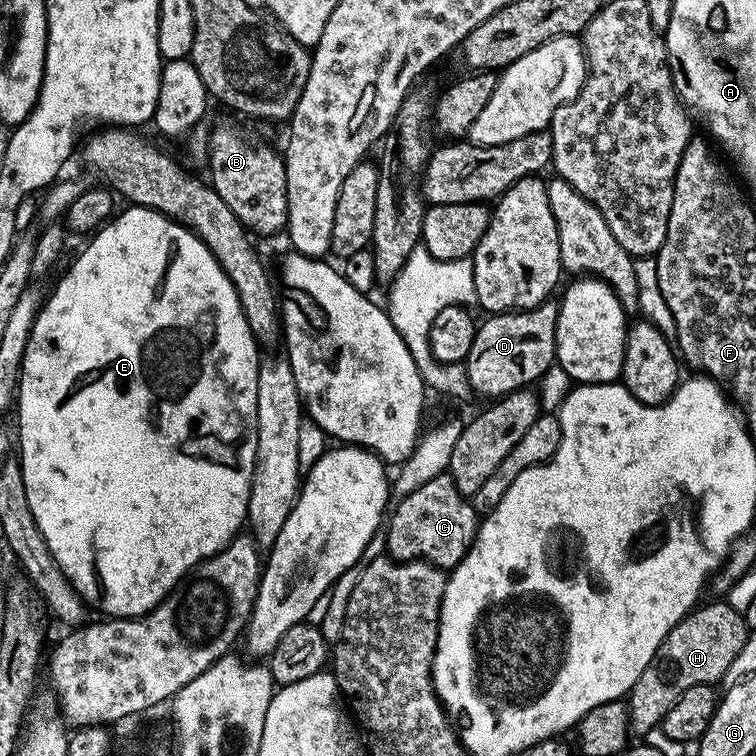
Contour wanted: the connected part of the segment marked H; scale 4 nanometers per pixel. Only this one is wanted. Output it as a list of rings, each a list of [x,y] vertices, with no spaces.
[[[706,604],[683,616],[669,630],[652,663],[632,688],[626,703],[633,733],[645,734],[651,728],[661,727],[670,706],[674,706],[690,686],[715,685],[722,680],[734,658],[738,658],[750,631],[743,615],[728,604]]]

